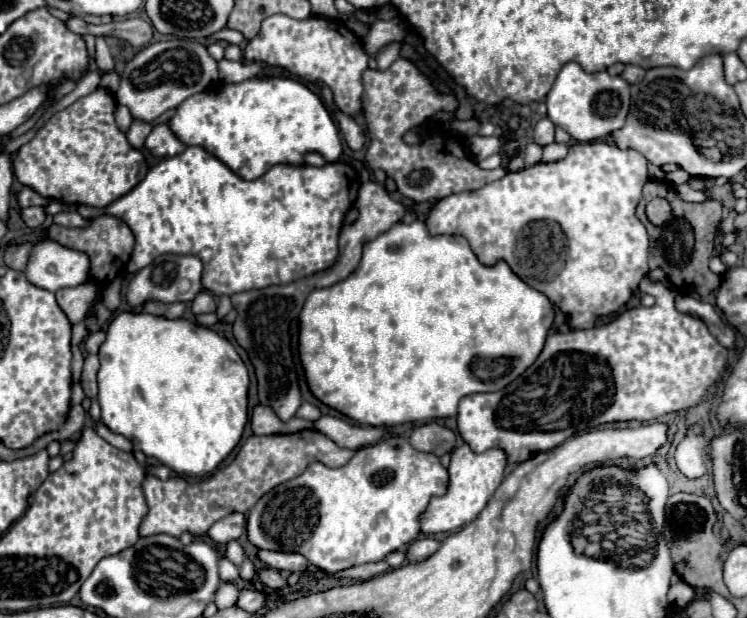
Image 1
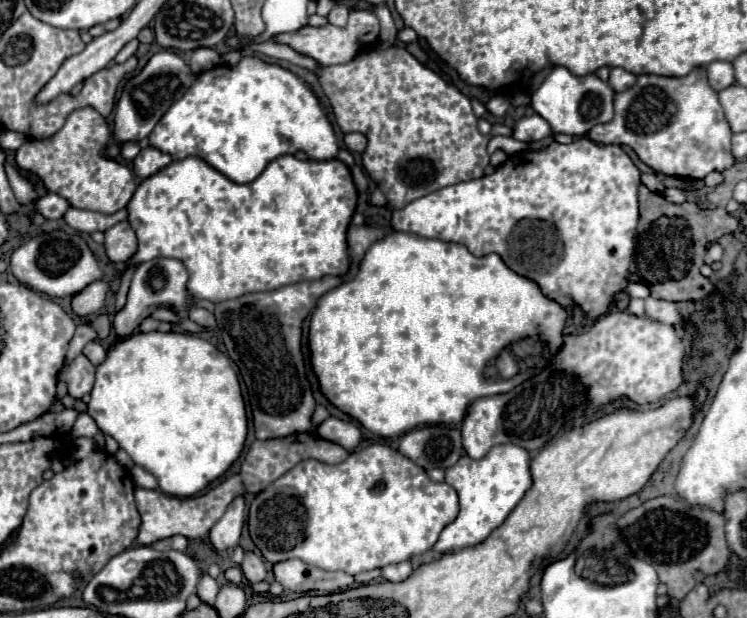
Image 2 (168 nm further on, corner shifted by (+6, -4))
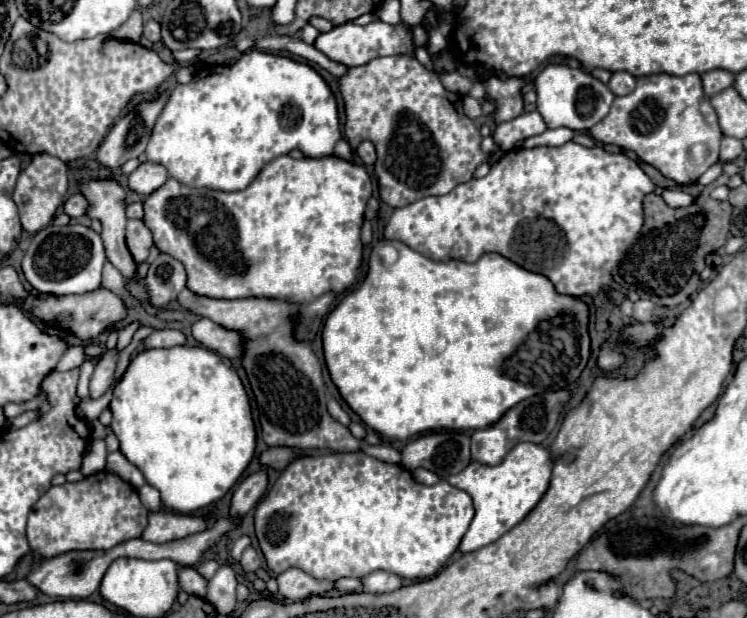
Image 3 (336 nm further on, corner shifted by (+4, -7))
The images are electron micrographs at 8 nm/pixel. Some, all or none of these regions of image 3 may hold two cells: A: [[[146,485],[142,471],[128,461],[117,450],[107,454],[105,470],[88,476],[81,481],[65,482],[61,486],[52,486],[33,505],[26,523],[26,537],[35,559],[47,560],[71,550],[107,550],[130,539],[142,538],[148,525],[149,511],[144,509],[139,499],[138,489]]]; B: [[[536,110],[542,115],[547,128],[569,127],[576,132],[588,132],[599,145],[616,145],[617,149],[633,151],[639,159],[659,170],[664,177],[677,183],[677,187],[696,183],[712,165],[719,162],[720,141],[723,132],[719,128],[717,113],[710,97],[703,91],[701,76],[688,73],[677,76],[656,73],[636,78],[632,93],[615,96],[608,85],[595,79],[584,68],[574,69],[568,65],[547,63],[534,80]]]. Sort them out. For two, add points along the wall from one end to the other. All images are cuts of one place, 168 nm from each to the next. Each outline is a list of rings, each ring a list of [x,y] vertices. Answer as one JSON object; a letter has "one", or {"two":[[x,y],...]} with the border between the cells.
{"A":{"two":[[105,470],[117,474],[137,490]]},"B":{"two":[[616,96],[611,101],[607,114],[588,131]]}}

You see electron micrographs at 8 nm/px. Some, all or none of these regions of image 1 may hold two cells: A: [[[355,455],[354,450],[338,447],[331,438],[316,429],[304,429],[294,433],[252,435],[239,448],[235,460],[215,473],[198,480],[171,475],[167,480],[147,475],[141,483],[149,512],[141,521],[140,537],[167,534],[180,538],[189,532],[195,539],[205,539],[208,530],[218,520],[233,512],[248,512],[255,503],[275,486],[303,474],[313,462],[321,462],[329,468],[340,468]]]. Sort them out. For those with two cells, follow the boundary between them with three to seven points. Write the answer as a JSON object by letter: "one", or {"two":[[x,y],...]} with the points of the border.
{"A":"one"}

